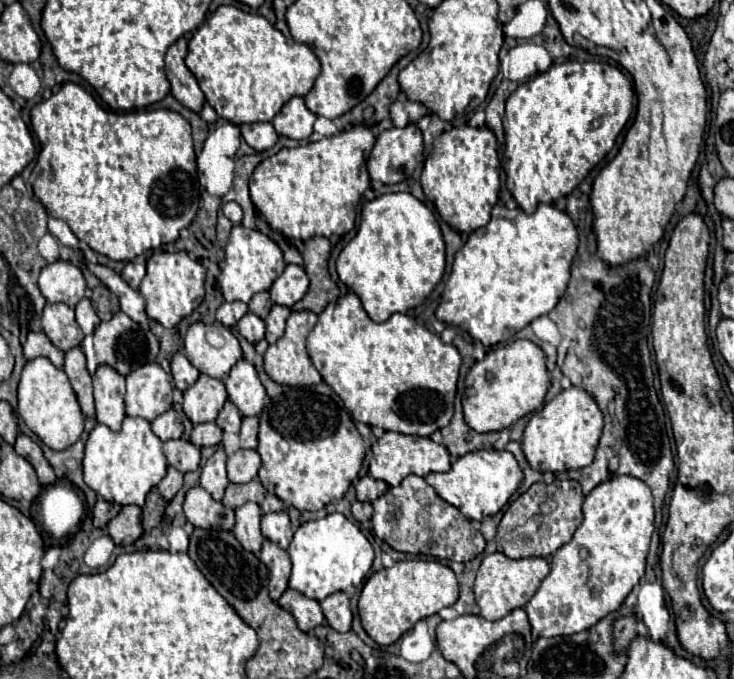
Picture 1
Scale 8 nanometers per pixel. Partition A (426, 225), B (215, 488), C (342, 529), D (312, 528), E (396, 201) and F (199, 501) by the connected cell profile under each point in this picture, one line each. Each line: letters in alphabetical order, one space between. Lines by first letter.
A E
B
C D
F

